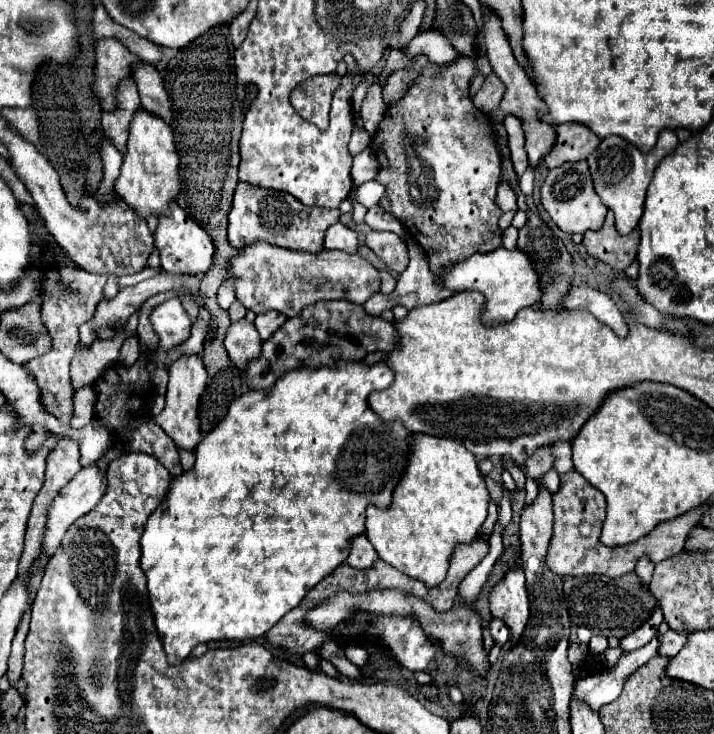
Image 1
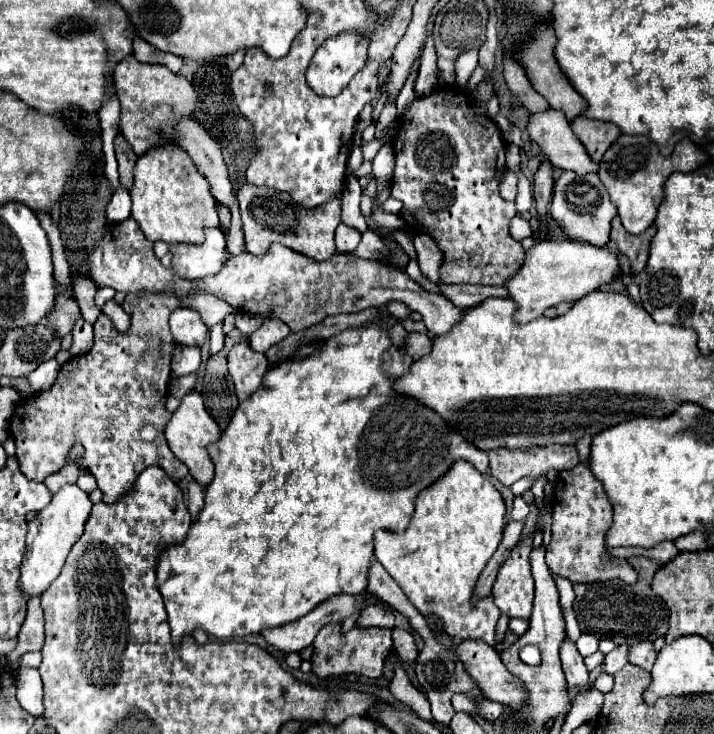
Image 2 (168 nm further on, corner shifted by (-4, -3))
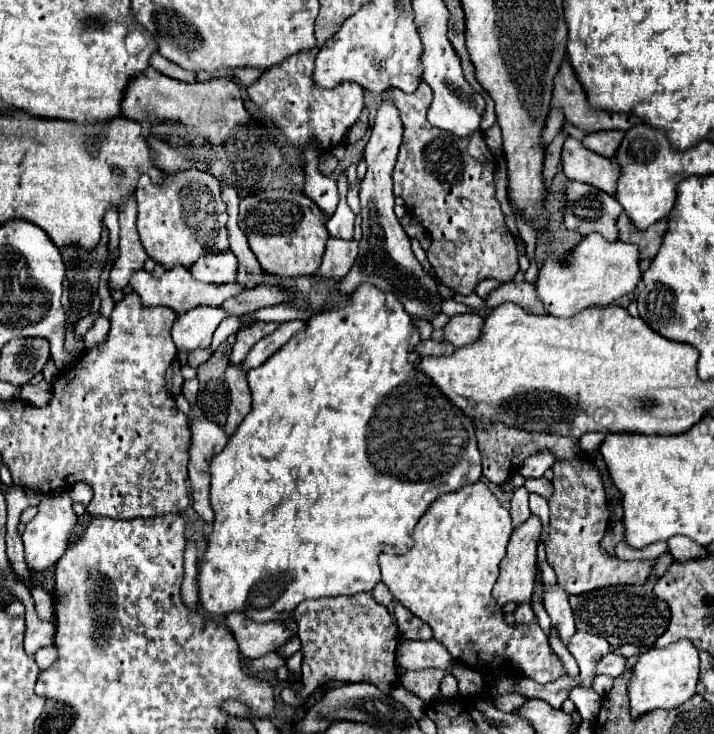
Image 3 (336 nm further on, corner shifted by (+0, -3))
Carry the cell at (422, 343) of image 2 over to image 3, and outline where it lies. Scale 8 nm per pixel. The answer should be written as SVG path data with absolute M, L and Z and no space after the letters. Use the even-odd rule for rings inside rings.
M420 341L416 345L416 351L420 357L426 357L426 355L448 355L454 351L454 347L450 343L442 343L442 341Z

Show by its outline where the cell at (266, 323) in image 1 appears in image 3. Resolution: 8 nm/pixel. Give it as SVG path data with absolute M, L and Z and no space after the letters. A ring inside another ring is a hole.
M254 323L250 327L244 327L238 335L236 335L236 343L230 355L232 363L242 363L246 359L246 355L250 353L250 349L266 335L274 333L278 329L278 323Z

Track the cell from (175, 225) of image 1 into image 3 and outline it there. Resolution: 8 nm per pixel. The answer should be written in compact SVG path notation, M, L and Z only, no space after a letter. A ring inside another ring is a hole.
M232 251L204 253L188 271L202 283L232 283L236 281L236 257Z

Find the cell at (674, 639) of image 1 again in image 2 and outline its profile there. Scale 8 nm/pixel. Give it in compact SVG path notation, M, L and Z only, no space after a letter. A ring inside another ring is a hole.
M642 641L638 645L630 645L630 649L628 649L628 663L630 665L638 665L638 667L650 671L652 665L654 665L656 655L658 653L654 651L652 641Z

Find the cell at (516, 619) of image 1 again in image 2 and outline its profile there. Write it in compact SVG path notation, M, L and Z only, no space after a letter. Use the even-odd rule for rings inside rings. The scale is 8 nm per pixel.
M532 539L516 545L508 561L498 571L498 579L492 587L496 607L510 617L528 619L534 601L534 579L530 573Z

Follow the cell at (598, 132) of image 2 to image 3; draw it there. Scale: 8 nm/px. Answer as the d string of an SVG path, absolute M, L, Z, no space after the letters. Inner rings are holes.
M596 131L590 133L582 139L584 147L588 147L590 151L602 155L602 157L612 157L616 153L616 147L620 145L620 139L624 137L624 131Z

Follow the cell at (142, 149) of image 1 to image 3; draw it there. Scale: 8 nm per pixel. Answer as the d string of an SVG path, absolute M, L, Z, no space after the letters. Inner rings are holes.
M186 169L174 175L164 173L162 183L152 183L148 175L138 179L134 193L138 201L138 233L146 253L166 269L174 265L190 267L204 251L226 251L226 207L220 199L220 183L214 175Z

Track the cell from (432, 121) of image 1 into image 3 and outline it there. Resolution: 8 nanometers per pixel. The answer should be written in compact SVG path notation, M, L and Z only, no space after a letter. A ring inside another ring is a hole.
M422 83L414 93L392 91L400 109L404 137L392 173L394 195L400 195L410 213L430 233L432 245L426 251L440 281L460 295L470 295L484 279L508 283L520 271L516 243L506 229L500 203L494 197L494 155L482 131L458 137L432 127L426 119L432 103L432 89Z

